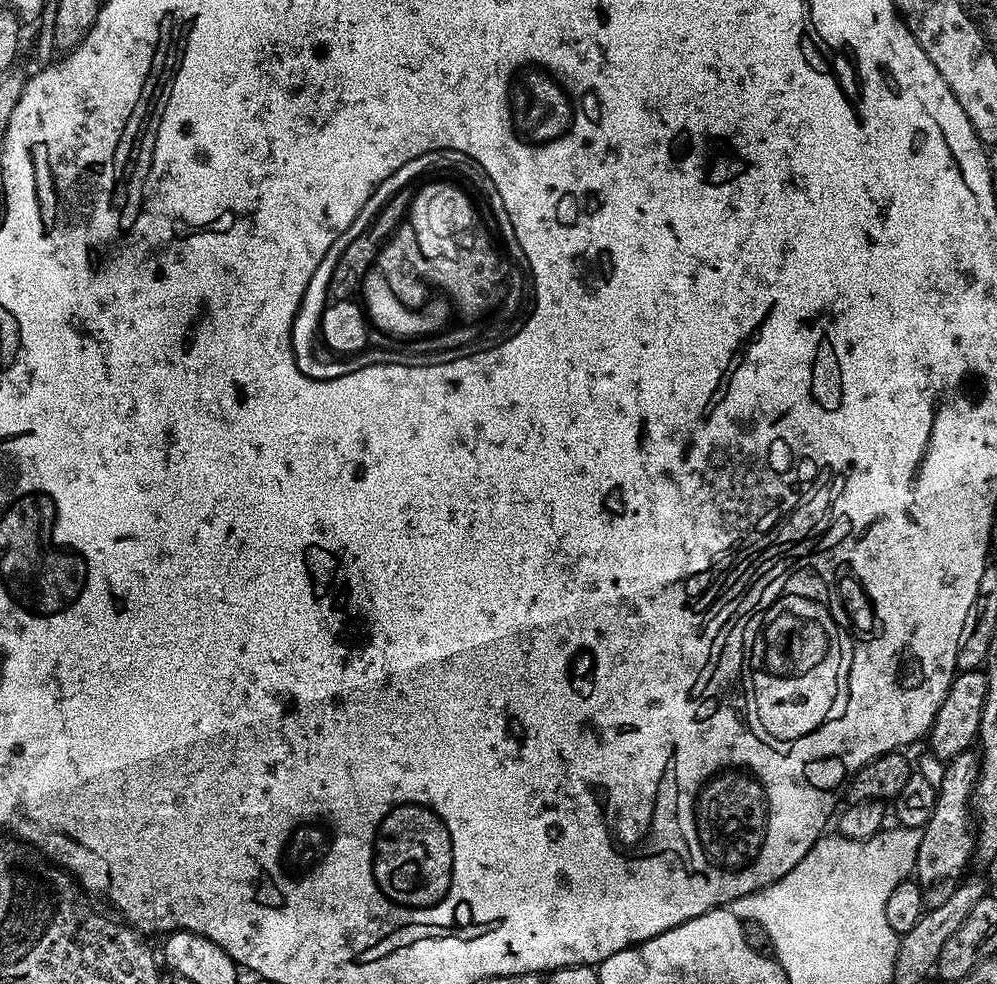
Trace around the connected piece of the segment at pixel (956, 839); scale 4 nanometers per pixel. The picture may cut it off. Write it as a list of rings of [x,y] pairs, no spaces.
[[[969,750],[947,761],[944,777],[936,789],[934,814],[920,832],[920,845],[916,855],[915,879],[918,881],[925,901],[935,906],[946,902],[959,886],[965,875],[964,867],[974,856],[976,837],[974,835],[974,813],[970,807],[972,789],[980,777],[980,761],[975,751]]]

